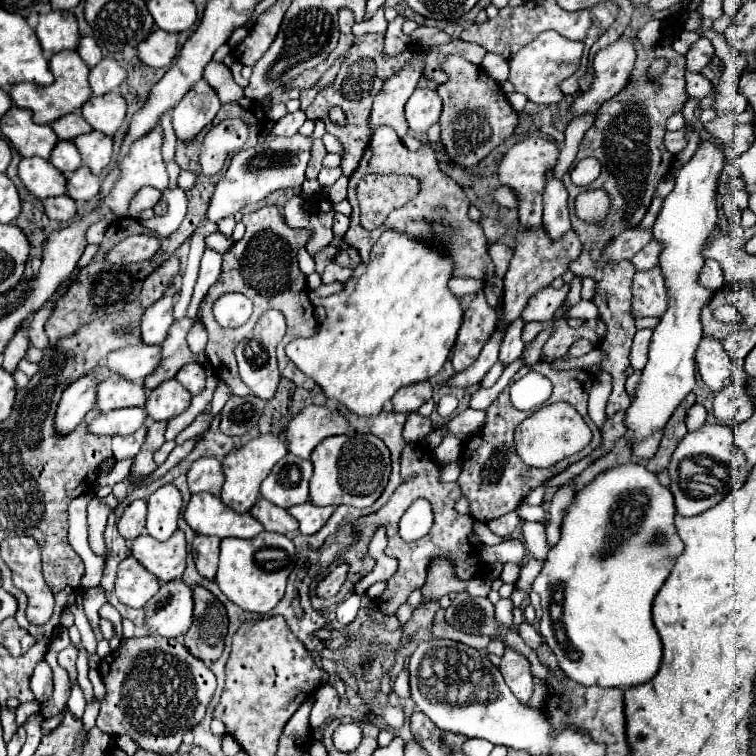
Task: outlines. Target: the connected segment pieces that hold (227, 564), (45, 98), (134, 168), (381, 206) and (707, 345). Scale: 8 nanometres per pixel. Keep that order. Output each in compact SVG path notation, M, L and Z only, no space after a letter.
M261 532L251 540L241 538L223 538L221 540L221 558L217 568L217 584L221 592L231 598L233 604L241 606L243 610L267 614L277 606L283 598L287 578L295 568L295 546L293 542L275 532Z
M63 50L59 54L53 54L49 68L55 76L55 82L51 86L31 86L31 84L13 84L9 94L19 108L29 108L33 112L33 122L37 124L53 124L57 118L77 112L89 98L91 98L91 86L89 86L89 68L81 60L81 56L75 50Z
M157 124L149 134L145 134L145 138L139 138L129 148L129 154L121 162L121 178L113 184L113 190L109 192L109 198L105 198L105 202L103 202L105 208L109 208L113 214L127 216L129 200L143 186L153 186L153 188L159 188L161 192L167 188L167 172L165 172L165 164L163 164L163 158L161 158L161 142L163 142L161 134L163 134L163 130Z
M397 174L365 176L357 186L357 200L361 206L361 226L367 230L381 226L391 210L403 206L417 192L419 182L411 176Z
M705 336L701 340L695 354L695 362L703 382L715 392L721 390L731 380L731 374L735 372L735 364L731 362L729 354L725 354L723 342L717 338Z

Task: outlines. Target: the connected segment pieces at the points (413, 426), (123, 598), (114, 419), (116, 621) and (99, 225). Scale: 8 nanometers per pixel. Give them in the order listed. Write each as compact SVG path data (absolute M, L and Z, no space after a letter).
M411 412L407 416L405 428L403 428L405 442L423 442L429 432L431 432L431 420L429 418L425 418L417 412Z
M127 556L119 564L117 580L115 580L115 594L119 602L131 606L131 608L143 608L159 590L159 578L155 574L149 574L141 562L137 562L133 556Z
M127 408L127 410L111 410L101 414L89 424L89 432L105 434L105 436L129 436L137 432L145 424L143 408Z
M105 603L100 608L99 615L101 618L110 620L118 636L120 638L123 638L122 624L121 624L122 616L112 605L110 605L109 603Z
M99 221L91 225L86 232L86 240L88 240L88 244L100 244L108 226L109 223L106 221Z

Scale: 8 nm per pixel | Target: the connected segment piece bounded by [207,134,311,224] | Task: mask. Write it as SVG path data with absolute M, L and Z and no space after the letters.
M301 134L289 138L267 138L263 144L257 144L249 150L241 150L231 158L231 164L225 176L215 186L215 192L209 202L207 220L219 224L221 220L235 216L245 206L257 204L279 188L299 188L305 182L305 168L309 162L311 138Z

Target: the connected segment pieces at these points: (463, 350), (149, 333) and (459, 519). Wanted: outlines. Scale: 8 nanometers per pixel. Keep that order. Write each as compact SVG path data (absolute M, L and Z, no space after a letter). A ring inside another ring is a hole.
M479 290L473 302L469 304L469 308L465 310L463 326L459 330L459 336L453 348L451 362L457 372L465 370L477 360L481 348L491 338L495 326L497 326L497 312L485 302L483 290Z
M177 280L165 290L165 294L145 310L141 318L141 340L145 344L161 344L167 338L169 326L173 324L173 298L179 294Z
M407 444L403 454L401 454L401 486L393 492L393 498L389 498L389 502L379 510L379 512L373 512L369 516L361 516L355 524L353 524L353 534L355 534L355 542L353 546L347 548L347 552L341 556L343 562L349 562L351 564L351 570L347 574L347 580L343 584L343 588L339 590L337 596L333 596L331 600L319 600L319 602L329 602L331 606L339 604L345 600L345 596L353 590L355 582L359 582L359 578L363 578L365 574L371 572L371 568L375 566L375 560L369 558L367 554L367 544L369 544L369 538L373 534L373 530L383 524L387 528L387 538L389 538L389 546L385 550L387 556L391 558L397 558L397 576L393 576L391 580L391 586L387 586L387 590L383 592L383 602L381 602L381 608L383 612L387 614L395 614L395 610L401 606L401 600L407 602L407 596L411 594L411 590L415 588L421 588L423 582L425 582L425 576L427 576L427 566L431 562L431 558L439 556L439 554L445 554L449 556L455 566L457 566L457 576L461 580L469 580L473 576L481 576L481 574L487 574L487 562L483 562L481 554L477 552L477 548L473 548L467 540L467 534L473 530L473 518L469 514L459 514L455 510L455 502L461 498L461 492L459 492L459 486L455 482L451 484L441 484L439 482L439 466L433 464L431 456L429 456L429 448L423 448L425 444ZM417 498L427 498L433 506L433 514L435 514L435 524L433 528L429 530L427 536L423 536L421 540L415 540L415 542L405 542L399 534L397 534L397 522L399 518L403 516L403 512L411 506L413 500Z

